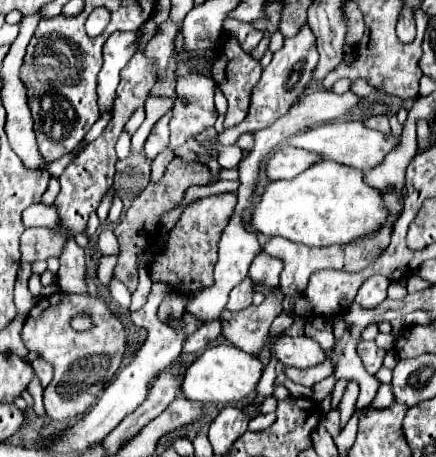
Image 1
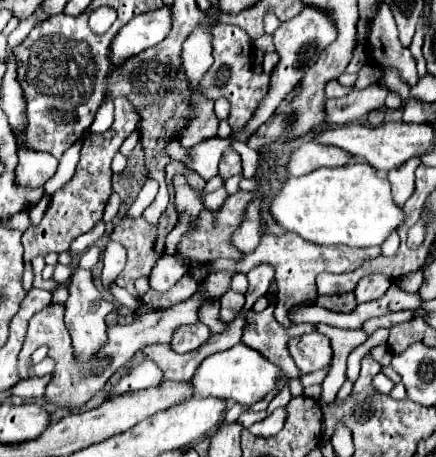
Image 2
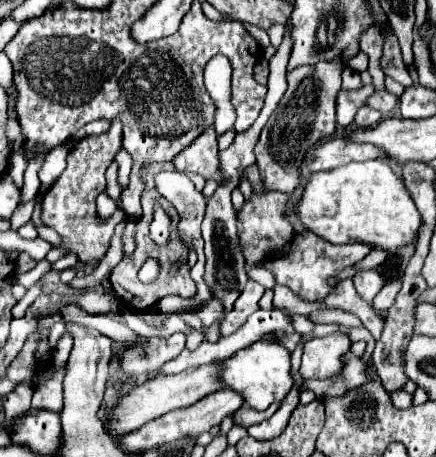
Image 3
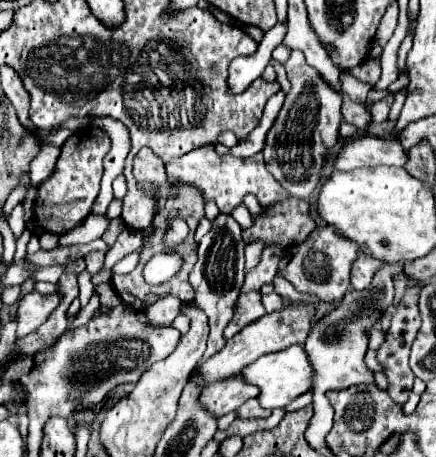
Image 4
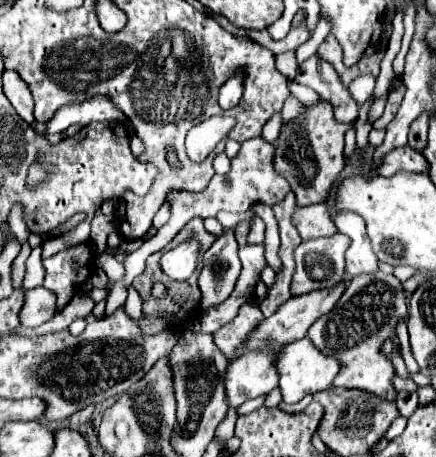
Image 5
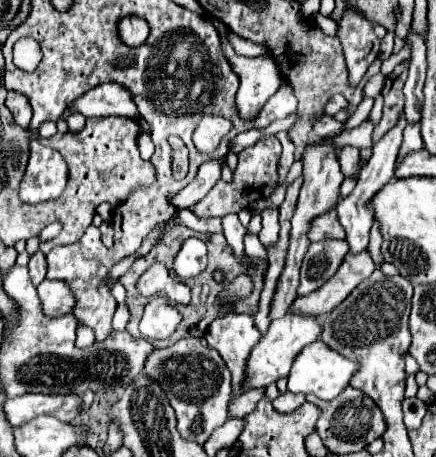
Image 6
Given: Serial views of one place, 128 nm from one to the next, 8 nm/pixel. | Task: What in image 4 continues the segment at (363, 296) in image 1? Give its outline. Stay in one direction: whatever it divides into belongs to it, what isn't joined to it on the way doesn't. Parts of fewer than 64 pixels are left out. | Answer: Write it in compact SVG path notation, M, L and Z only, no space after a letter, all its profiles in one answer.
M362 252L358 254L356 262L352 264L352 274L350 274L350 282L352 288L356 290L364 290L370 286L372 278L376 276L376 272L382 268L382 262L372 258L372 256L364 256Z

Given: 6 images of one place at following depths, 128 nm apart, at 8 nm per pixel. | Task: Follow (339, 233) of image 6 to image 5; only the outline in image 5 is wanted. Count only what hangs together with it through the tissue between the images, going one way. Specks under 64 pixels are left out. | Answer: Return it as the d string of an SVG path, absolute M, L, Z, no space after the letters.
M316 204L308 208L296 208L292 222L296 230L300 232L302 240L322 238L322 236L334 236L338 234L338 228L332 222L330 210L326 204Z

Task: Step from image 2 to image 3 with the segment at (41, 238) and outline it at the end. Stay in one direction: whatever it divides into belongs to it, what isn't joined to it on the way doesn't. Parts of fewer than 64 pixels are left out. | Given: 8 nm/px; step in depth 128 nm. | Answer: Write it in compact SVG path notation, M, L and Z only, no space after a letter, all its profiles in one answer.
M118 120L112 122L108 132L98 134L98 136L86 136L84 140L78 140L78 146L68 152L66 170L48 188L48 192L44 194L42 200L41 219L43 224L54 228L64 238L62 246L68 248L70 252L76 252L78 258L90 266L94 266L96 262L100 262L106 256L115 227L125 217L122 210L115 213L117 217L112 215L106 220L98 220L96 215L96 198L102 192L104 172L112 164L112 158L116 156L118 146L122 146L122 128L120 128Z

